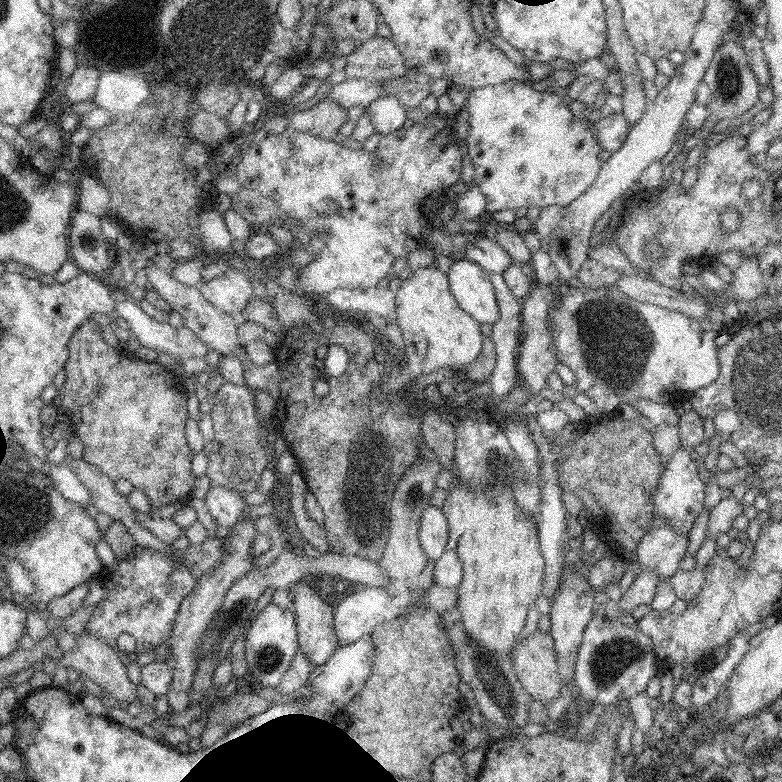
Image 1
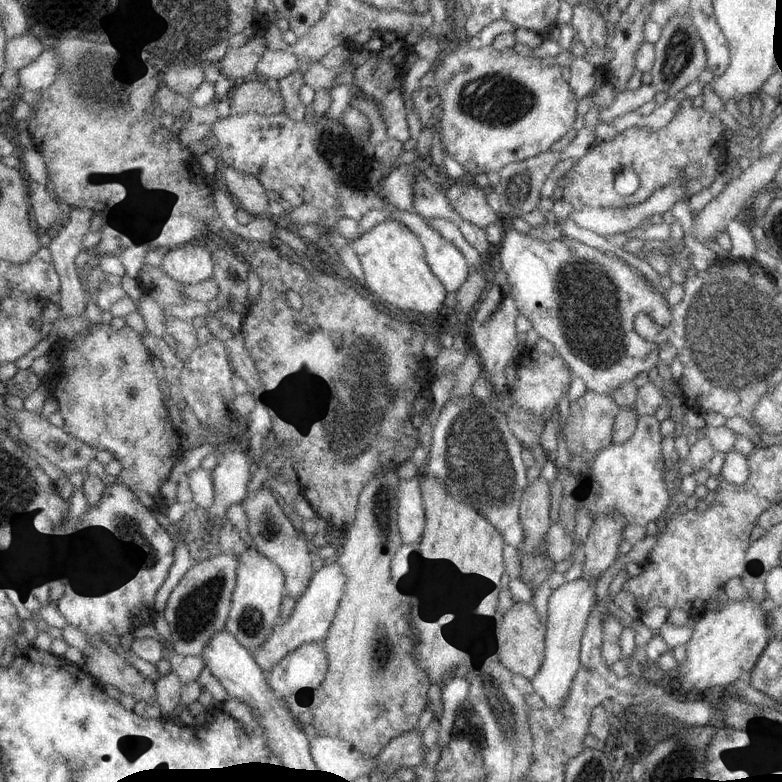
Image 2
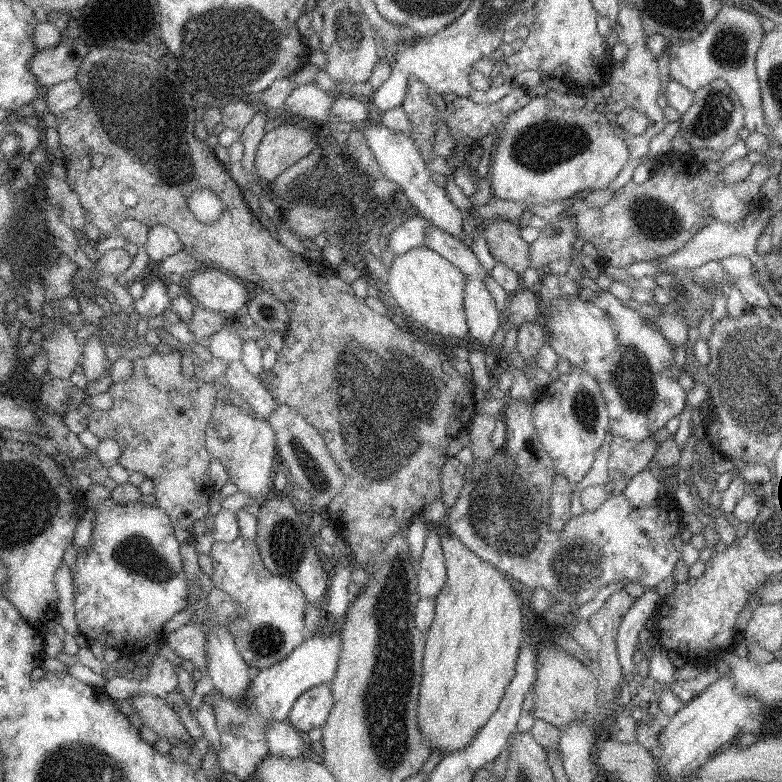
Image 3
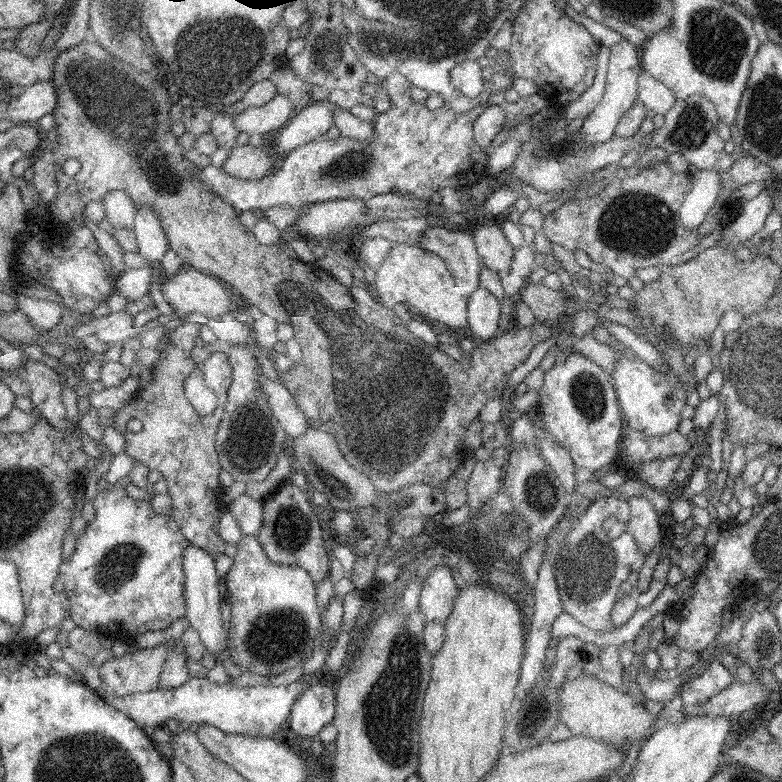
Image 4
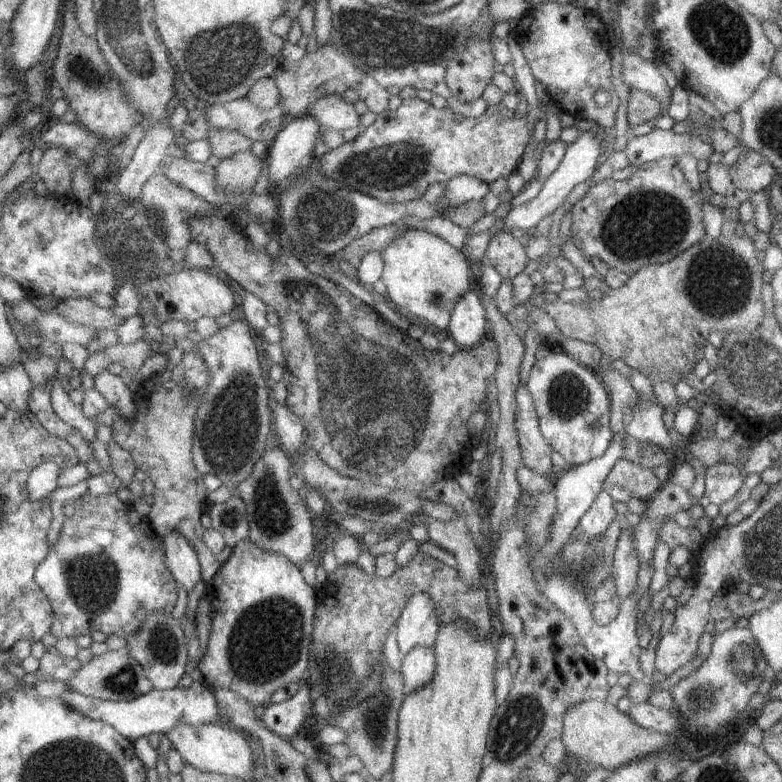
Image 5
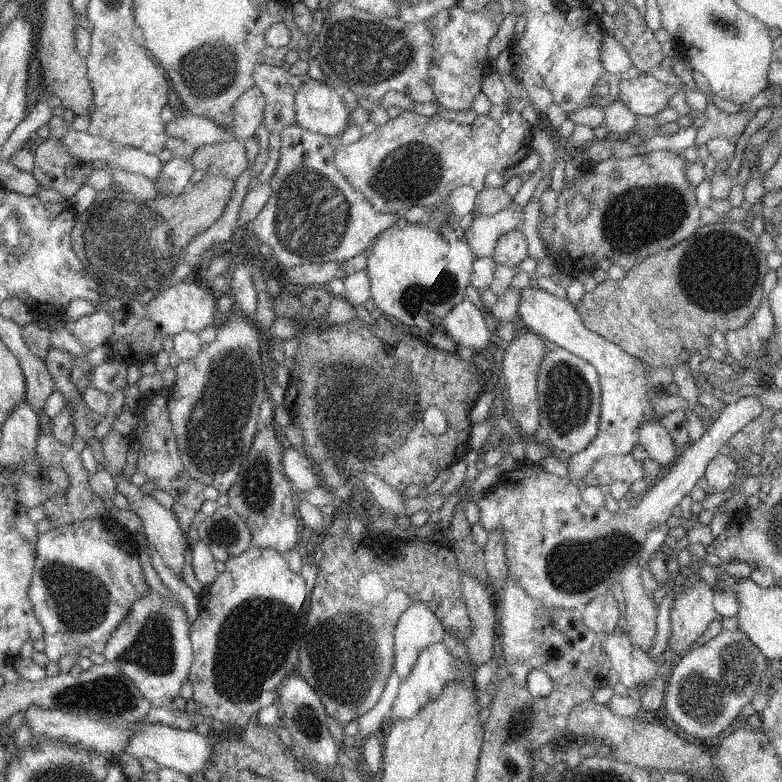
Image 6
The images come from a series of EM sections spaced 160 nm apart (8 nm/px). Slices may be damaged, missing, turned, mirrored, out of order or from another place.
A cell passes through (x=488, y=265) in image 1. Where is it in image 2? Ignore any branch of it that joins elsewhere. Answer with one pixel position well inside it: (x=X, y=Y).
(x=427, y=202)

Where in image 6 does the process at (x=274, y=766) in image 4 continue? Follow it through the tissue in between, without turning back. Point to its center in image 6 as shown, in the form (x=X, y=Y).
(x=186, y=751)

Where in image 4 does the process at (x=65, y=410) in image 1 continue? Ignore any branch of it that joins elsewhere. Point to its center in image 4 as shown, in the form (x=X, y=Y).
(x=173, y=441)

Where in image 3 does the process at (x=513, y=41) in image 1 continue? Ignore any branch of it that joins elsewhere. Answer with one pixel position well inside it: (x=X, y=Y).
(x=563, y=44)

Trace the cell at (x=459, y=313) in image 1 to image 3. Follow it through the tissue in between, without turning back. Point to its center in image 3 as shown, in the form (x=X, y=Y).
(x=426, y=287)

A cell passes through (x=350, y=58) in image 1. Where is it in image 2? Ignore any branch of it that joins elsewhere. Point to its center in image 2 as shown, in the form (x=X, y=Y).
(x=346, y=15)

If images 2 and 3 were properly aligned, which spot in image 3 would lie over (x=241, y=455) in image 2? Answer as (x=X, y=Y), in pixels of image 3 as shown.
(x=270, y=482)

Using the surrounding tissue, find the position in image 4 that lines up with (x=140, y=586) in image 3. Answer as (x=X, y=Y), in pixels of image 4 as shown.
(x=150, y=584)

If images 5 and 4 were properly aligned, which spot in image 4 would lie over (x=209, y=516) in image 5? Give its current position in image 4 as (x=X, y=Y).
(x=219, y=514)

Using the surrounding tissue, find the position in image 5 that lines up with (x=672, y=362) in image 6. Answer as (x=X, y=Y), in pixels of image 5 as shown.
(x=668, y=372)

